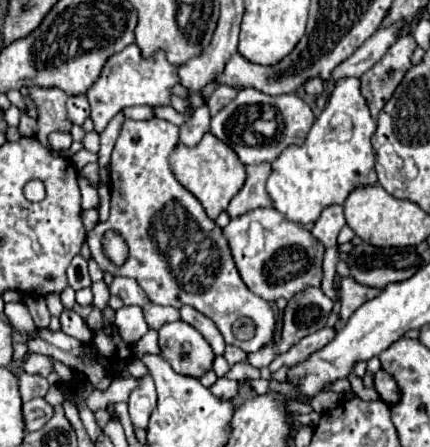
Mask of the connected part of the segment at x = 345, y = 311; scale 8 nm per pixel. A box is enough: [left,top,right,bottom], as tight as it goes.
[339,277,379,323]

